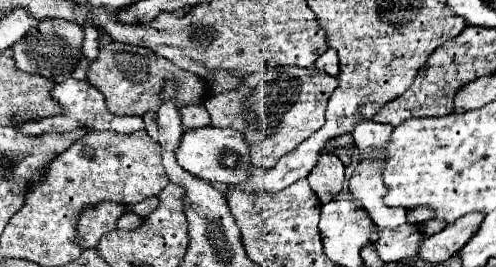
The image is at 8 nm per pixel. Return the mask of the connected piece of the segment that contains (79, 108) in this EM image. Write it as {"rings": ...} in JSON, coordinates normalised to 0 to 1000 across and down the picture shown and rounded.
{"rings":[[[133,292],[129,307],[113,315],[105,337],[109,375],[117,375],[129,404],[133,427],[121,434],[105,434],[105,442],[81,442],[81,449],[65,449],[40,472],[40,487],[48,502],[85,502],[85,494],[129,494],[129,487],[153,487],[157,472],[177,472],[181,487],[230,487],[242,502],[262,502],[274,487],[290,479],[290,449],[286,442],[262,442],[262,434],[230,434],[226,419],[218,419],[214,382],[206,345],[198,345],[190,322],[181,322],[169,300],[149,300],[149,292]]]}

